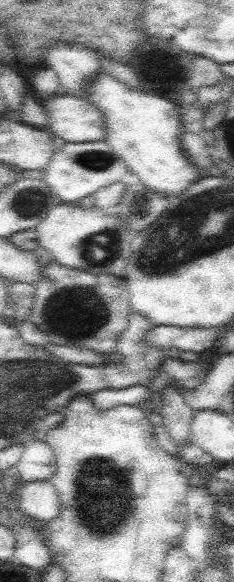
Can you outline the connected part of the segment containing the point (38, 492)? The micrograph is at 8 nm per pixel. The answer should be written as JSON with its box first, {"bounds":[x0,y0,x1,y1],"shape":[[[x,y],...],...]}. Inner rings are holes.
{"bounds":[21,480,61,522],"shape":[[[51,480],[34,481],[21,490],[21,508],[33,519],[51,522],[59,516],[61,502]]]}

